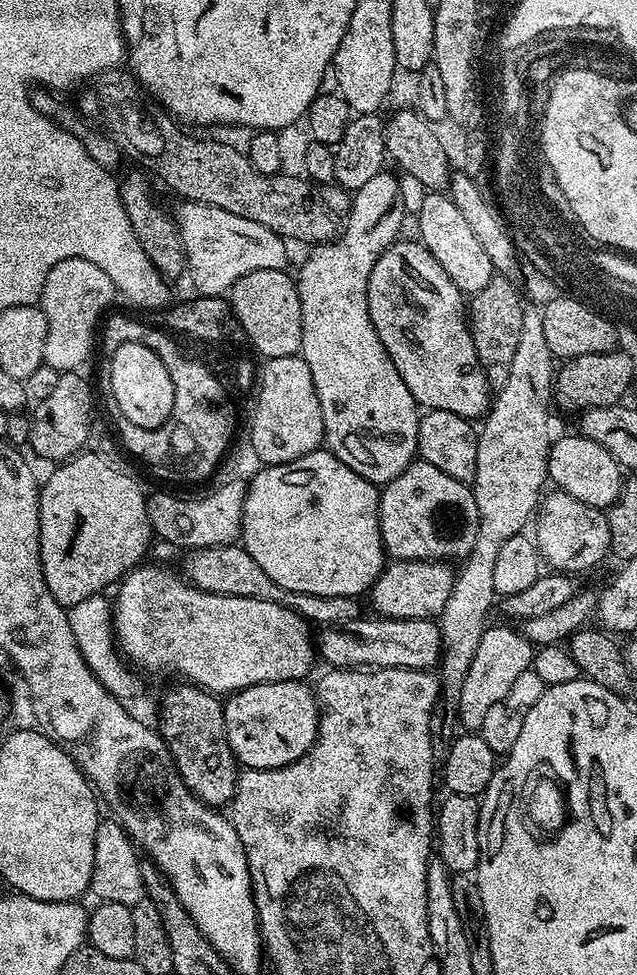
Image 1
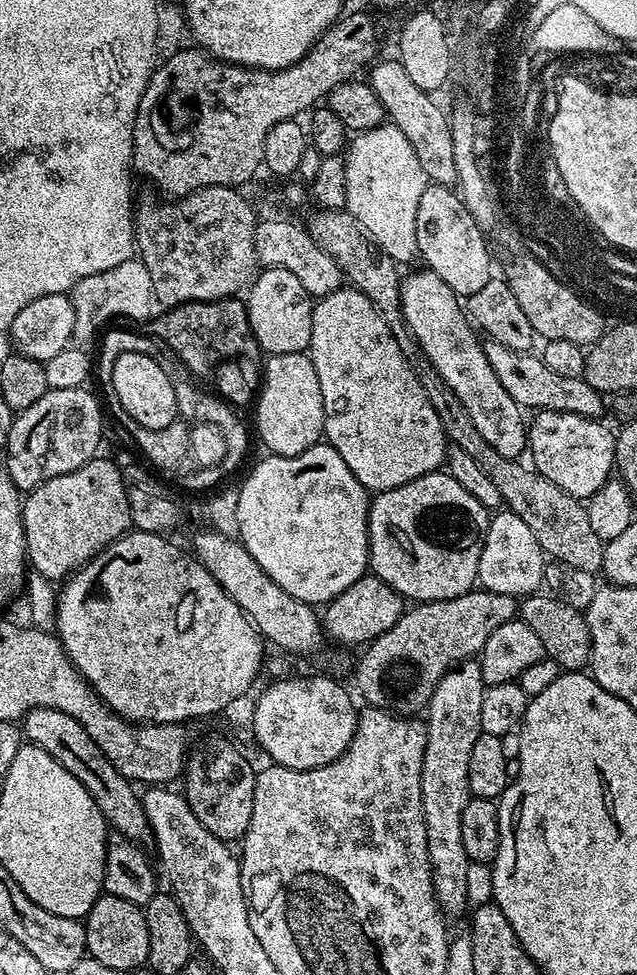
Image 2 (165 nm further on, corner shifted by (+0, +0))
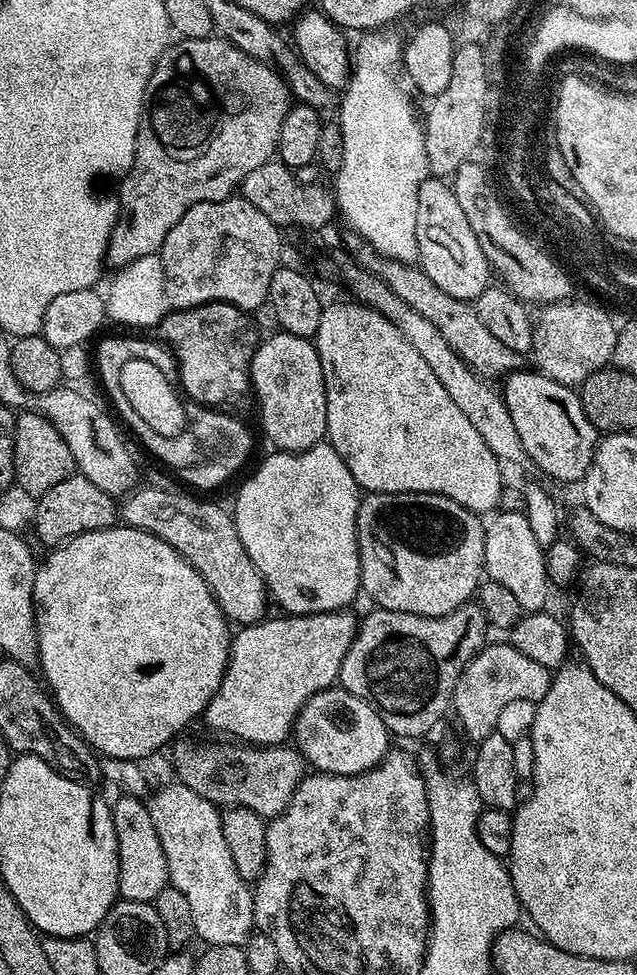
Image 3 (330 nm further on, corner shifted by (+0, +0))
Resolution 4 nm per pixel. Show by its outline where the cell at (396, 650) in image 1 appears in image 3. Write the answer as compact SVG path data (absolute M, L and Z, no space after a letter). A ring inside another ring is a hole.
M140 486L123 497L118 508L118 516L127 527L140 528L144 532L162 538L162 542L172 547L183 560L190 562L190 566L198 570L218 606L233 625L257 624L259 620L265 619L267 612L264 611L267 610L268 604L270 608L268 587L262 574L254 566L254 562L250 562L250 554L246 554L246 546L242 546L242 538L238 538L236 522L227 511L223 512L218 505L211 504L208 500L187 496L187 491L184 490L170 494L169 491L156 487Z

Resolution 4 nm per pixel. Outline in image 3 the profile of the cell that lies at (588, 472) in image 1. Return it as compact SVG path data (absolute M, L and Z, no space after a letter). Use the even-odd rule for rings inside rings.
M539 370L510 372L503 377L502 395L510 419L522 438L529 461L552 480L583 481L598 443L596 428L586 418L579 395L569 385L559 384Z

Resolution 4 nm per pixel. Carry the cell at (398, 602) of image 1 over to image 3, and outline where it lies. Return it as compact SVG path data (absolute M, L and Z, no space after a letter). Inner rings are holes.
M341 610L339 612L315 612L314 614L306 614L305 616L293 616L288 614L276 614L271 618L259 620L257 624L246 624L239 629L240 633L232 636L232 647L228 649L228 665L224 671L222 682L218 686L218 690L214 694L214 698L204 708L202 717L203 723L206 722L216 732L225 732L225 737L231 738L236 742L243 742L249 746L280 746L285 743L284 740L293 735L296 727L296 719L302 710L302 706L306 706L306 702L314 694L318 694L322 690L333 687L339 681L340 667L342 666L342 658L346 658L346 650L350 650L350 646L356 637L358 627L358 616L352 613L352 610Z

